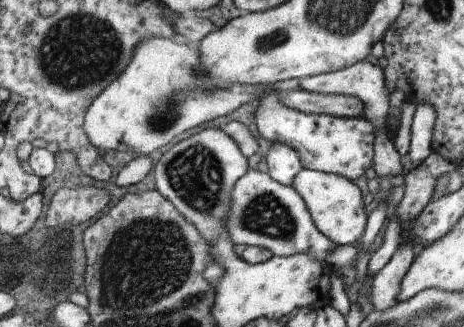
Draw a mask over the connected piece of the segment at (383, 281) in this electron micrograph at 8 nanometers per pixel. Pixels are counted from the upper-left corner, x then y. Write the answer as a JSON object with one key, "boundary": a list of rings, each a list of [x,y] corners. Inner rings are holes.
{"boundary":[[[400,244],[390,259],[371,279],[370,299],[376,311],[384,311],[396,303],[400,280],[412,263],[414,253],[410,244]]]}

